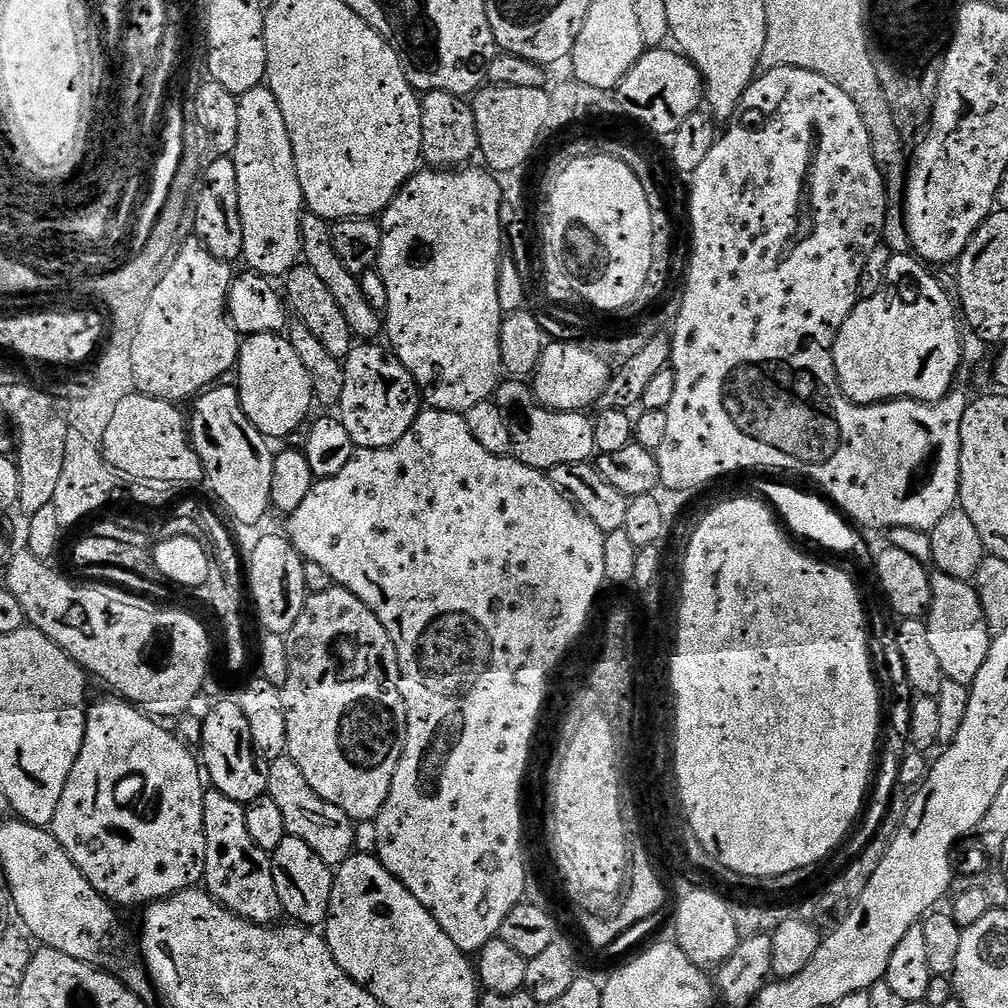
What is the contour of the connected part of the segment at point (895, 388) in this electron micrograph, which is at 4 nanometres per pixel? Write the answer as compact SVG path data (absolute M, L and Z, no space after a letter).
M915 254L893 255L886 270L884 287L878 294L865 296L842 322L832 347L836 376L842 390L855 404L878 404L885 400L943 400L953 391L956 371L962 368L961 325L956 325L958 308L948 297L936 276L931 276L929 265Z

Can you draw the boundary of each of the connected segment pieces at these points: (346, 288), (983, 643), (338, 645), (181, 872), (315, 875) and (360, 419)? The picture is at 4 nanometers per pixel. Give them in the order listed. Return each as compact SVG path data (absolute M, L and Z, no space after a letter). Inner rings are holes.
M311 214L301 215L300 218L300 250L303 263L310 265L322 278L322 283L329 288L334 302L338 302L342 314L346 318L346 326L350 326L353 337L376 338L382 332L382 316L376 312L370 302L366 302L366 294L362 294L359 279L352 275L346 266L342 266L342 258L338 258L338 250L334 250L332 241L332 224L321 216Z
M937 575L933 579L932 602L926 623L930 630L930 642L938 654L938 662L942 662L945 677L970 686L974 678L978 678L978 670L982 670L982 662L986 662L994 639L975 587L966 580Z
M335 586L305 599L302 614L288 631L284 645L288 673L280 697L286 714L286 755L302 770L318 798L338 806L354 822L375 820L390 794L408 733L398 654L390 634L353 592Z
M109 696L96 704L89 705L84 726L84 741L82 750L74 762L74 770L70 770L70 778L66 778L66 790L62 790L62 798L58 802L58 810L54 814L50 831L57 842L64 847L66 854L82 870L82 874L103 894L105 900L113 905L141 904L147 906L157 900L165 900L168 896L176 896L187 888L197 887L203 881L206 866L206 834L204 833L204 794L206 791L206 776L202 771L201 761L197 753L191 752L189 745L179 735L176 736L168 728L163 728L159 719L153 718L147 711L141 710L116 696Z
M287 836L282 838L278 850L274 850L272 857L272 873L274 874L274 890L278 890L280 907L283 915L293 916L295 923L300 926L320 926L327 921L332 897L333 869L302 838Z
M360 342L352 347L350 354L342 360L346 386L342 390L338 405L338 417L345 424L346 431L357 449L392 447L405 436L422 411L422 393L416 387L416 380L406 370L406 366L402 366L400 359L387 347L384 348L379 348L376 342Z

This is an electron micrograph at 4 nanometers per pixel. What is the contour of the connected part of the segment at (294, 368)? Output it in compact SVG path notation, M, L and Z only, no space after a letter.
M267 332L247 337L240 346L235 376L246 418L269 441L291 437L309 419L308 411L314 408L310 374L306 374L306 366L302 366L294 346L283 335Z

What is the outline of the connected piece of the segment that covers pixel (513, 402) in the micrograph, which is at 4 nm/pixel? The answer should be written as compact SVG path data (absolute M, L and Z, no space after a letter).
M508 378L494 393L494 403L508 417L512 435L511 455L526 466L541 470L551 470L554 466L562 466L570 462L583 464L591 461L597 455L593 417L583 411L555 412L552 408L545 408L536 399L533 389L529 385L527 388L524 384L527 383L516 378Z

